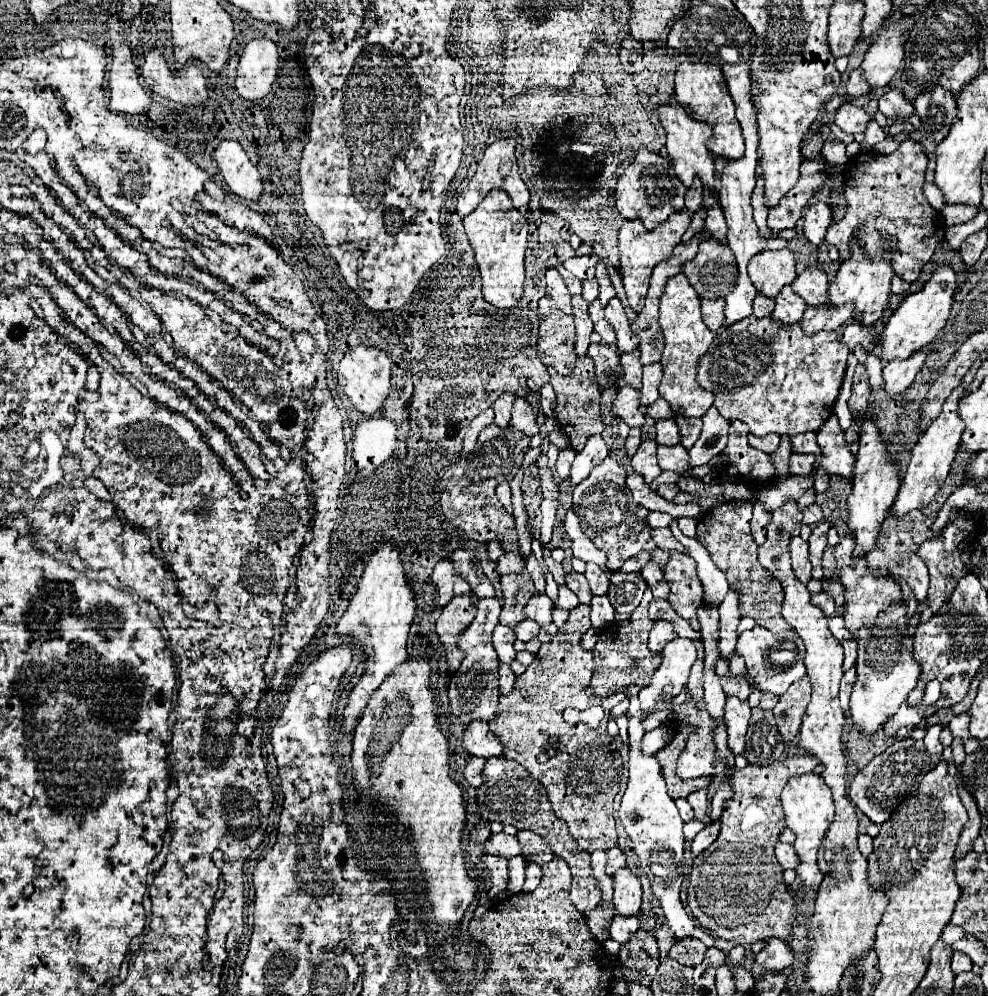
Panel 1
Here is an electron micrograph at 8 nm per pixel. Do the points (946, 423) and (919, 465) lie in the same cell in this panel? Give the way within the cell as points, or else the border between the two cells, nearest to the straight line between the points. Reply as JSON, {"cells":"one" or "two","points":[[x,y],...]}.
{"cells":"one","points":[[935,449]]}

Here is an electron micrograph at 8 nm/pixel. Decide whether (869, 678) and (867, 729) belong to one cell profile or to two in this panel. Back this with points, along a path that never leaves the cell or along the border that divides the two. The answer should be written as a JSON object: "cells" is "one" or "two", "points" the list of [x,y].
{"cells":"one","points":[[871,704]]}

